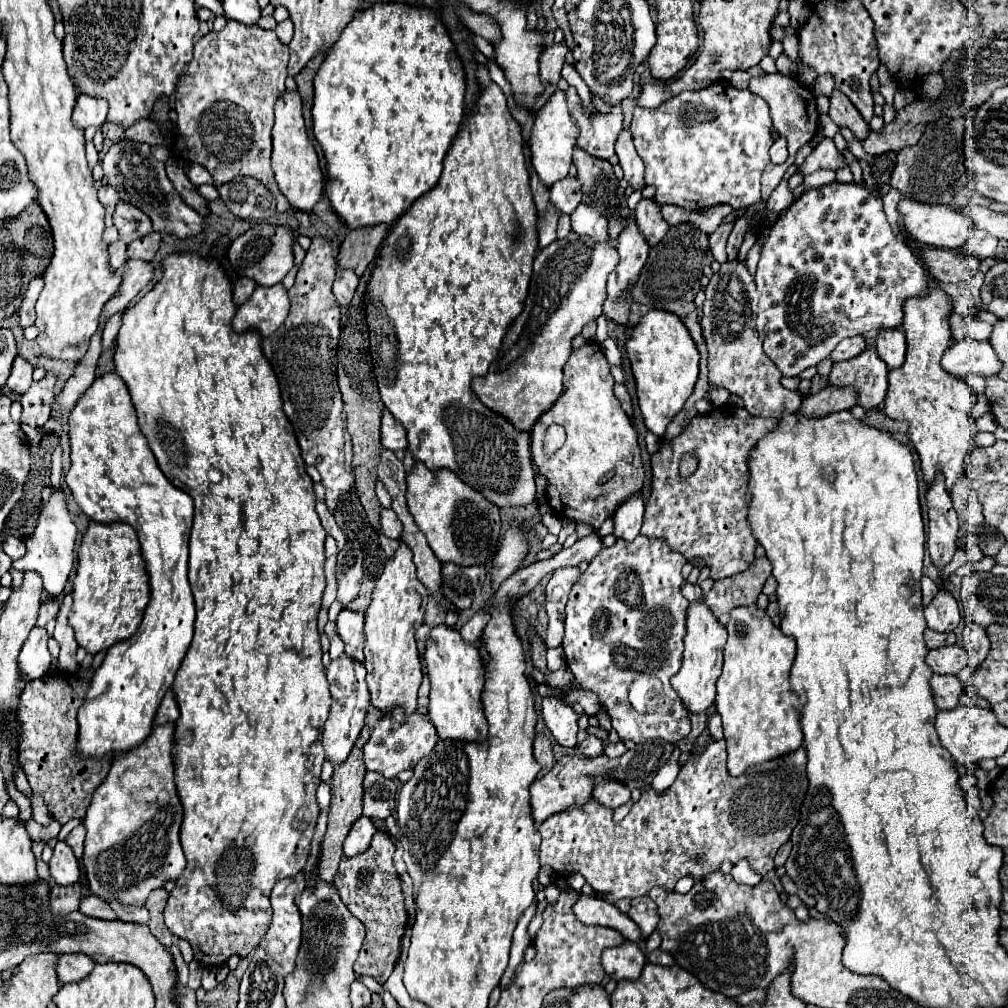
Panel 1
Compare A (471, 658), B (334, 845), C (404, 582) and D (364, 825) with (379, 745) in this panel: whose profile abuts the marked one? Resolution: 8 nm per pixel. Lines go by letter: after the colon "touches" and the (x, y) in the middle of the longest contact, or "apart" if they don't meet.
A: touches (434, 727)
B: touches (363, 747)
C: touches (401, 709)
D: apart

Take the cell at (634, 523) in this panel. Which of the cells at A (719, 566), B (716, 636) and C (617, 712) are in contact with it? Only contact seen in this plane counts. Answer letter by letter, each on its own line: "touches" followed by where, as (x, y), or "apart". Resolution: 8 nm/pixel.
A: touches (643, 518)
B: apart
C: touches (629, 540)

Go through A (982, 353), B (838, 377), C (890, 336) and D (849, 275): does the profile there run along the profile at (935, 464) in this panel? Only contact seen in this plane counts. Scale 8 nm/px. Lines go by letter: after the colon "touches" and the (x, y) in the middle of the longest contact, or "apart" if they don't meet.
A: touches (945, 370)
B: touches (887, 386)
C: touches (905, 350)
D: touches (914, 297)

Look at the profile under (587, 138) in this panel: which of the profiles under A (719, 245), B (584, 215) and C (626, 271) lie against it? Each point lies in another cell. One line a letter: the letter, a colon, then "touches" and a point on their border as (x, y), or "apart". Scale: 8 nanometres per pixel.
A: apart
B: apart
C: apart

